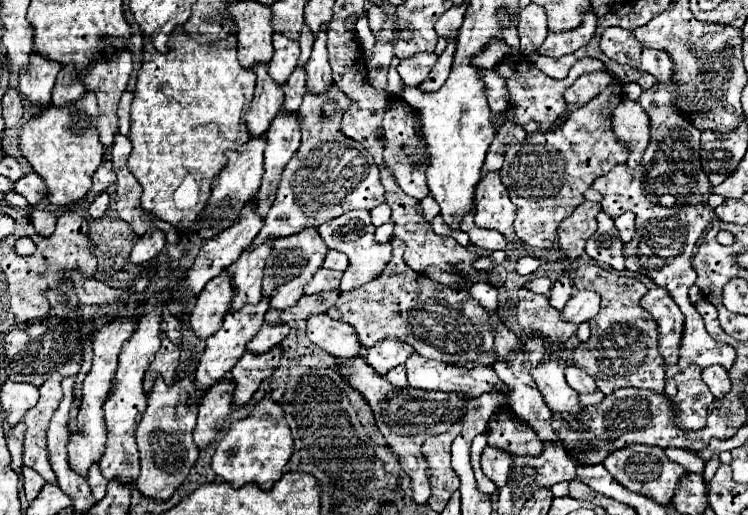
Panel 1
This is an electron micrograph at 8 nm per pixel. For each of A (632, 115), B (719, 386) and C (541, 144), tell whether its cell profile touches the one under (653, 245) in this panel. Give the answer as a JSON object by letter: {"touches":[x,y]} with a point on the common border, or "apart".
{"A":{"touches":[649,135]},"B":{"touches":[718,365]},"C":{"touches":[607,173]}}

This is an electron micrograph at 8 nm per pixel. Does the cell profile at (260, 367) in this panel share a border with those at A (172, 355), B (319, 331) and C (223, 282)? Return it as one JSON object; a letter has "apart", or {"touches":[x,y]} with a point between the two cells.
{"A":"apart","B":"apart","C":"apart"}

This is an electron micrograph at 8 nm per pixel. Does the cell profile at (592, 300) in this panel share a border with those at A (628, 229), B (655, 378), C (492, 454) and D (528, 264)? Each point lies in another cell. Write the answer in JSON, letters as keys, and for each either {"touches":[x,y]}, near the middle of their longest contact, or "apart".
{"A":"apart","B":{"touches":[598,295]},"C":"apart","D":"apart"}

